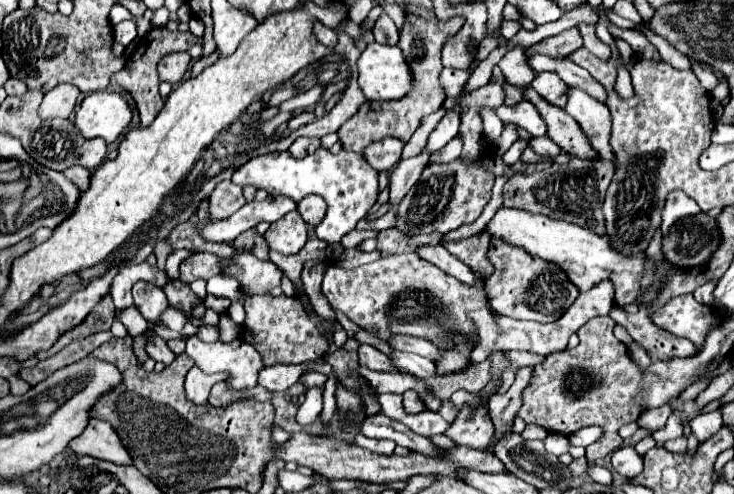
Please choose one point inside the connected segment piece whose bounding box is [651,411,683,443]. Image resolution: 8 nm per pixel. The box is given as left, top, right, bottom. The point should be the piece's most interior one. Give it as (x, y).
(673, 428)

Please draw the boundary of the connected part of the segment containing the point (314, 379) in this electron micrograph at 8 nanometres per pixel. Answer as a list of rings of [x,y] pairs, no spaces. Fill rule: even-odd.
[[[305,372],[301,378],[301,384],[305,386],[305,390],[317,386],[317,388],[325,388],[325,382],[327,382],[327,376],[325,374],[319,374],[319,372]]]

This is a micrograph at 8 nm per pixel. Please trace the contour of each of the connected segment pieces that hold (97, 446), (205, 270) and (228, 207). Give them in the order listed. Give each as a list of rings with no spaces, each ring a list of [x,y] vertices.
[[[91,418],[85,432],[75,440],[71,440],[69,448],[75,454],[87,454],[113,464],[123,464],[123,466],[131,464],[131,454],[127,452],[127,448],[123,448],[123,442],[119,440],[111,424],[103,420]]]
[[[197,252],[193,256],[189,256],[183,264],[181,264],[181,282],[191,284],[193,280],[201,278],[201,280],[209,280],[211,276],[221,274],[223,266],[227,266],[229,260],[223,260],[215,254],[209,252]]]
[[[223,180],[223,184],[219,184],[215,192],[209,196],[209,212],[217,220],[223,220],[235,214],[243,204],[245,200],[243,200],[241,188],[231,180]]]

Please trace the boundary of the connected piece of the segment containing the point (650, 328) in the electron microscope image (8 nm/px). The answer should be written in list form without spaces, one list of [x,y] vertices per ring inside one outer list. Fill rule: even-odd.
[[[613,306],[609,316],[617,324],[627,328],[631,338],[647,350],[651,360],[671,360],[677,356],[685,358],[695,354],[695,346],[689,340],[677,338],[661,328],[655,328],[655,324],[649,320],[649,312],[645,306],[639,306],[637,314],[627,314],[619,306]]]

